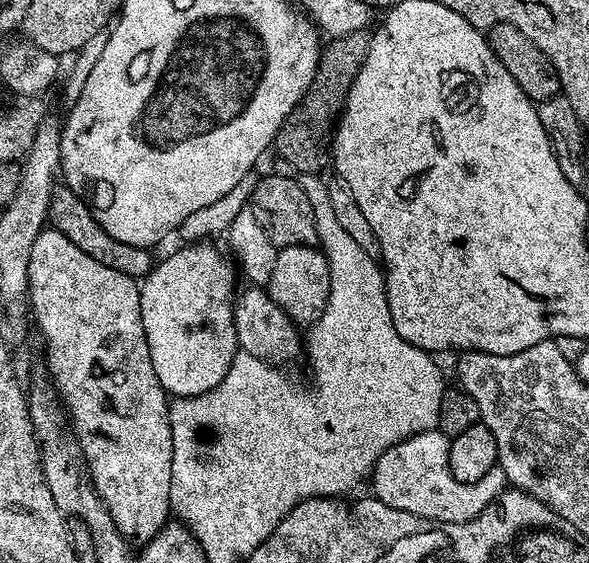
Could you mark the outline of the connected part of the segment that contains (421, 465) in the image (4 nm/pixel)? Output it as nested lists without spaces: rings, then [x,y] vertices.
[[[439,429],[427,430],[394,444],[381,454],[370,471],[371,493],[375,501],[390,504],[390,508],[410,512],[419,518],[433,518],[438,524],[467,524],[477,518],[491,502],[505,493],[509,480],[498,464],[477,482],[454,480],[448,463],[449,441]]]

